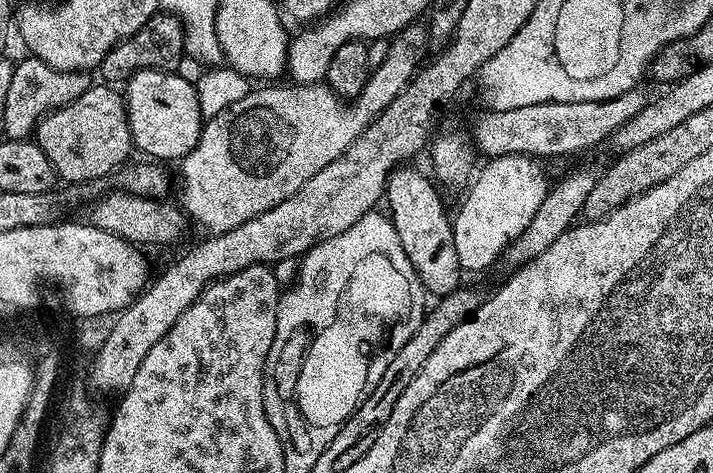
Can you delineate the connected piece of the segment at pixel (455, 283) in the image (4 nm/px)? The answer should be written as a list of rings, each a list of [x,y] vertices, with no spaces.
[[[412,166],[395,168],[390,174],[386,193],[387,211],[398,234],[398,242],[402,242],[402,250],[406,250],[406,258],[410,258],[410,266],[414,266],[425,293],[429,297],[439,298],[462,284],[462,269],[458,253],[454,250],[452,216],[444,209],[441,189],[418,169],[408,167]]]

